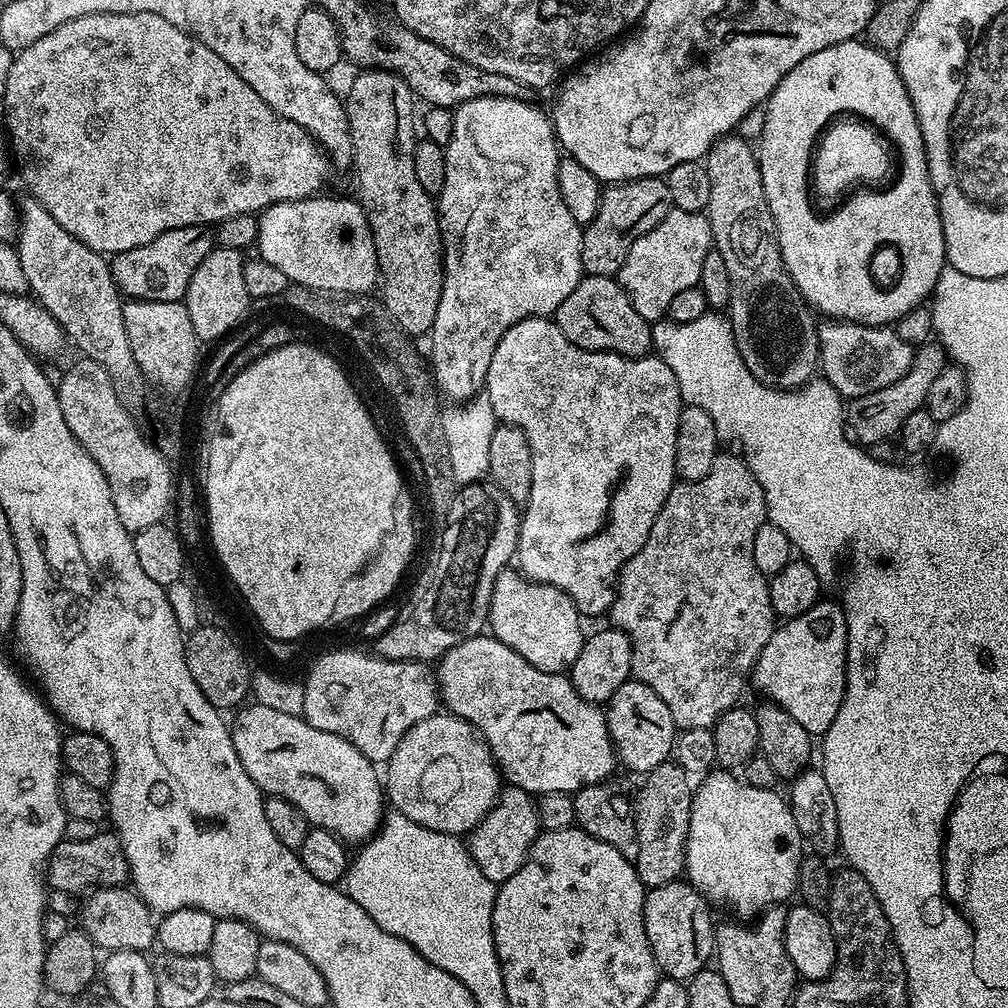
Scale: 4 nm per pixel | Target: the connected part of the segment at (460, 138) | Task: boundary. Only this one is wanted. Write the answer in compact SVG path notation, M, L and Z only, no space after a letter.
M483 96L482 98L474 98L467 100L466 103L459 105L453 111L453 133L450 134L450 140L443 145L444 157L446 158L446 182L442 186L438 197L438 211L440 213L440 237L444 243L444 281L442 282L442 298L438 298L438 314L434 314L434 322L432 323L432 331L430 339L432 339L432 360L430 356L430 371L434 377L434 383L441 393L444 392L449 396L449 401L465 402L471 400L485 387L488 379L488 371L490 370L490 362L494 350L498 346L498 342L506 334L506 330L510 330L519 320L527 320L530 316L551 317L558 310L558 306L562 306L562 302L566 302L566 298L570 298L570 290L574 290L574 286L578 286L578 282L582 279L584 267L580 261L580 251L582 250L582 238L584 237L582 225L576 221L574 214L570 214L570 210L566 206L566 202L560 193L560 175L558 174L558 166L562 159L562 149L557 141L554 131L553 121L539 108L536 104L527 104L527 99L518 96Z

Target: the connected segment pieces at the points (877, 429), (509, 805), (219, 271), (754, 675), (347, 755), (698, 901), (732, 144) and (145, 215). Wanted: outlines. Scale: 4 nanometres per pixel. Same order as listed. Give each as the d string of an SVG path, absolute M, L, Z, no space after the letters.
M929 342L915 349L910 370L898 378L890 386L882 386L882 390L874 390L865 396L855 397L846 408L846 424L851 435L861 445L871 446L877 442L887 441L900 431L902 422L914 414L914 410L924 407L926 394L930 394L930 385L938 379L944 368L949 367L950 357L944 350L943 344Z
M508 786L501 791L496 807L489 810L479 826L467 837L468 853L474 858L478 870L482 870L492 884L499 886L524 865L541 831L537 801L526 790Z
M216 246L202 262L202 266L194 270L194 278L190 278L190 286L182 302L190 314L190 326L194 326L197 341L216 340L226 335L247 314L250 297L246 281L242 278L244 262L241 250Z
M827 598L821 599L813 608L806 610L793 620L784 620L772 631L770 642L762 650L755 668L750 673L751 683L761 692L761 697L771 703L782 706L813 737L823 737L830 730L830 722L838 714L838 706L842 706L844 692L848 689L848 627L844 617L844 609Z
M255 702L241 707L236 714L236 725L233 723L230 728L234 750L246 774L250 774L261 792L290 802L306 817L311 827L334 834L345 845L360 846L375 835L386 811L382 776L381 773L380 776L376 773L377 765L367 760L349 740L344 740L333 732L318 730L301 717L282 714L279 710L270 710L270 706Z
M681 878L666 886L647 889L644 897L644 925L656 967L669 980L687 982L705 971L717 951L717 925L712 924L712 912L702 893Z
M736 135L721 136L719 140L714 141L706 157L706 167L710 174L710 202L706 215L712 227L715 251L722 254L726 262L726 271L730 273L730 298L727 311L730 313L732 333L742 354L742 362L746 362L754 378L758 378L763 384L768 384L772 388L785 390L800 388L818 372L820 363L818 320L784 265L780 243L776 237L774 218L766 202L766 190L762 186L757 153L753 145L751 148L742 137Z
M139 12L138 14L90 14L86 18L74 18L62 26L58 26L53 32L38 38L38 42L34 42L29 48L25 48L13 59L2 96L4 96L4 108L8 111L8 132L12 135L13 149L11 148L11 151L14 153L15 163L16 160L20 163L20 176L24 179L25 186L32 191L29 192L31 199L41 204L52 215L54 222L58 222L58 226L62 226L62 230L66 230L74 238L78 238L86 246L90 246L101 254L115 254L126 250L134 250L138 246L146 246L150 242L154 242L154 238L158 238L158 234L166 234L166 230L174 230L182 226L194 226L195 224L216 226L219 225L221 220L228 220L232 216L259 214L264 209L269 208L271 204L286 202L287 200L305 200L308 196L317 195L323 189L320 187L323 186L324 179L328 176L328 168L330 169L327 152L313 140L310 133L302 126L294 123L293 120L282 118L266 102L262 102L262 98L258 98L255 90L246 86L246 82L242 82L238 73L226 62L222 62L222 58L218 58L218 54L214 54L214 50L210 50L210 46L206 46L200 40L196 40L194 37L186 35L182 30L178 30L178 26L166 22L166 18L158 18L158 14L146 14L145 12Z

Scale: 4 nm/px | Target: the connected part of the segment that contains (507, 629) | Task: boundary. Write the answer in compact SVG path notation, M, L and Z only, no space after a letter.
M516 570L498 574L488 607L487 627L491 635L526 658L530 666L543 672L567 673L586 639L580 623L582 617L574 601L553 584L539 584Z

